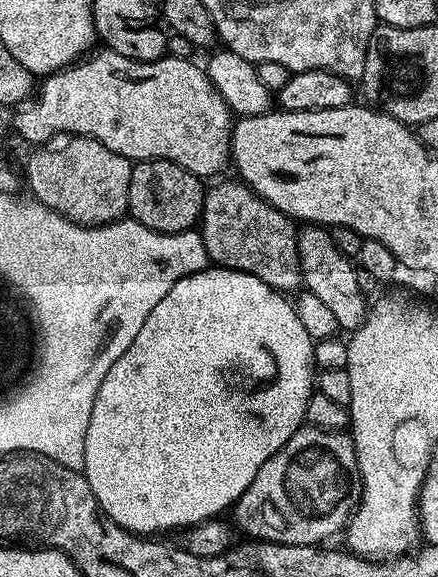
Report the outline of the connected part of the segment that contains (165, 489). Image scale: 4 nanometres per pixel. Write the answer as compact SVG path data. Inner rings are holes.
M207 266L202 272L197 272L191 276L180 278L180 282L176 282L176 286L172 286L172 290L168 290L168 294L164 294L164 298L160 298L160 302L156 302L156 306L152 306L152 314L148 314L148 318L144 318L144 326L140 326L140 334L136 334L136 338L132 338L132 346L128 346L128 350L124 350L124 354L120 354L120 358L116 358L116 362L112 362L112 370L108 370L108 374L104 374L104 382L100 382L100 390L96 390L96 402L92 406L92 418L88 422L88 434L84 442L84 466L82 472L86 477L88 486L92 486L92 494L96 494L96 502L102 507L102 512L106 519L116 522L120 527L126 528L135 534L158 534L161 528L178 528L177 530L185 530L195 524L200 524L204 520L212 520L221 517L222 511L229 509L237 504L238 499L244 494L244 490L248 490L248 486L252 482L252 478L256 478L256 474L260 470L260 466L264 466L264 462L268 462L268 458L272 458L272 454L276 454L284 446L284 442L288 442L288 438L292 438L294 431L303 427L306 419L306 407L308 406L308 398L311 392L316 388L316 365L314 363L314 341L311 340L308 330L304 330L304 322L300 322L297 307L293 303L286 301L287 297L279 292L276 288L270 288L264 282L260 282L260 278L256 278L247 272L237 272L231 268L220 268L217 266Z

